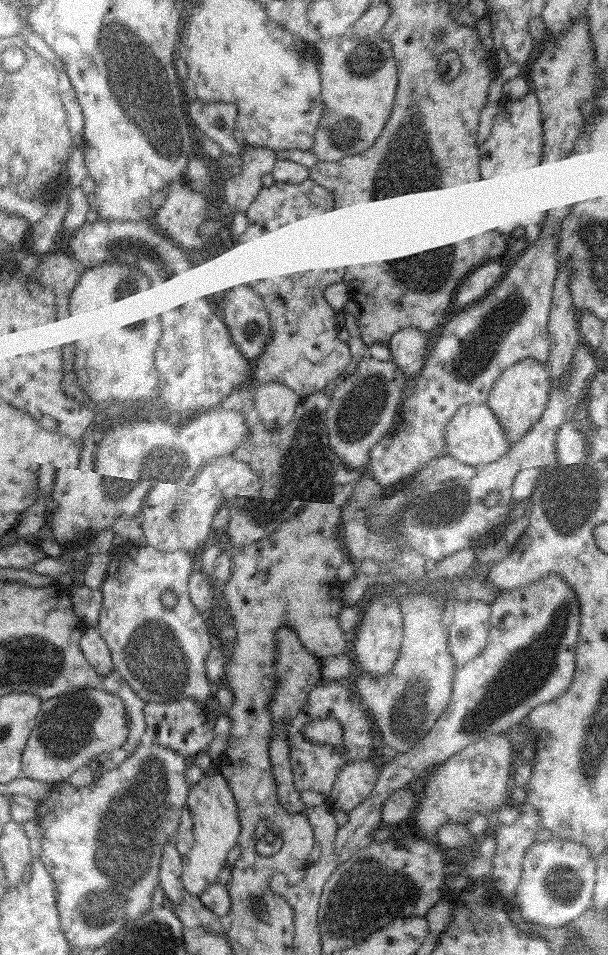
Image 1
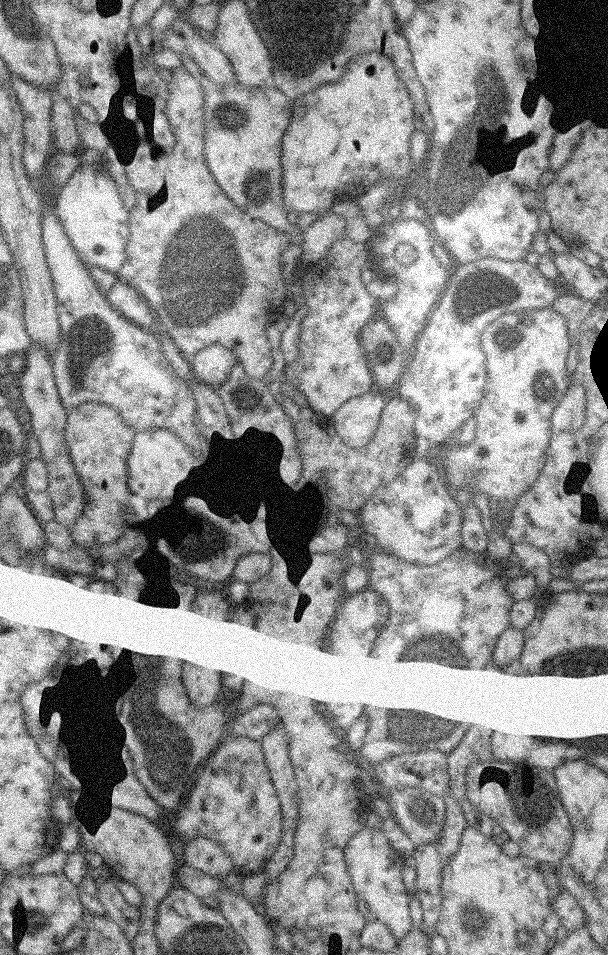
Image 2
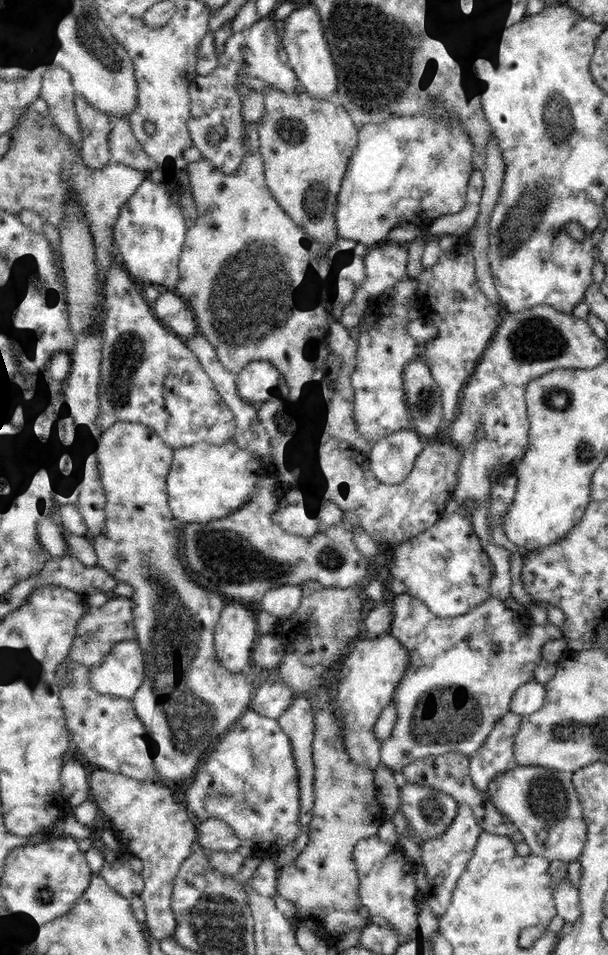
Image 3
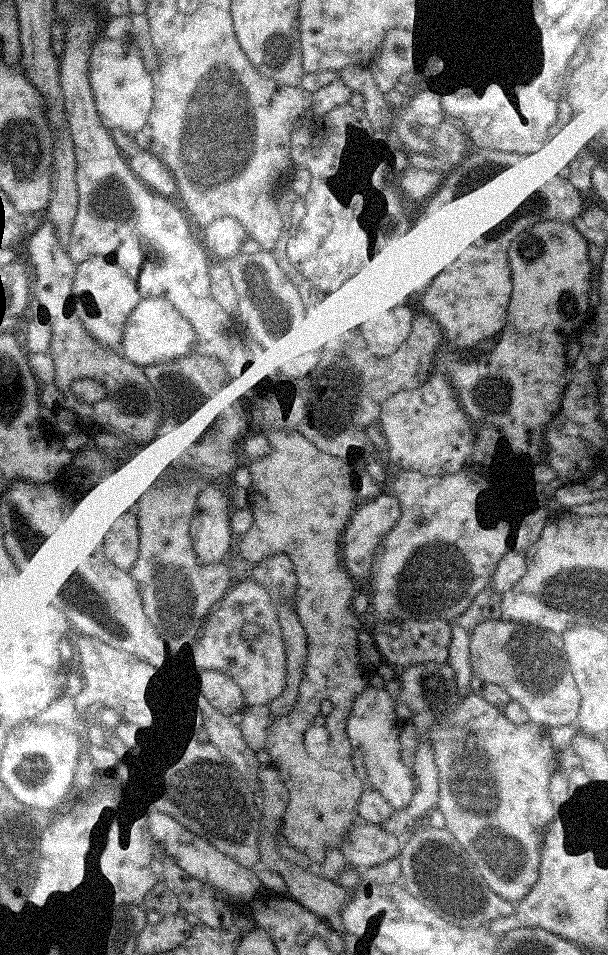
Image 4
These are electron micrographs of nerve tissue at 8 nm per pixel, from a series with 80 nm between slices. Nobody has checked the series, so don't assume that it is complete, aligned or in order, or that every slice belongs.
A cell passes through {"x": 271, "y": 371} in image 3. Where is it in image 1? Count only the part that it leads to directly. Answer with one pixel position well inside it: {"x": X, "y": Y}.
{"x": 407, "y": 347}

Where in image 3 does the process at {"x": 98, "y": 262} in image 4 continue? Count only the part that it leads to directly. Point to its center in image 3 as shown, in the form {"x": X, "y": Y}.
{"x": 187, "y": 698}

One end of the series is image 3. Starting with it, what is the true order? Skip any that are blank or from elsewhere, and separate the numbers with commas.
3, 2, 4, 1

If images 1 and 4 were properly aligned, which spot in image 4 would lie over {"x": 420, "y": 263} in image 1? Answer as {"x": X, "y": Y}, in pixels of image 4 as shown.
{"x": 215, "y": 151}

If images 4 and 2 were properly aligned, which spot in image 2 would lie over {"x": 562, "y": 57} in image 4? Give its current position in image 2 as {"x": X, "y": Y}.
{"x": 536, "y": 169}

